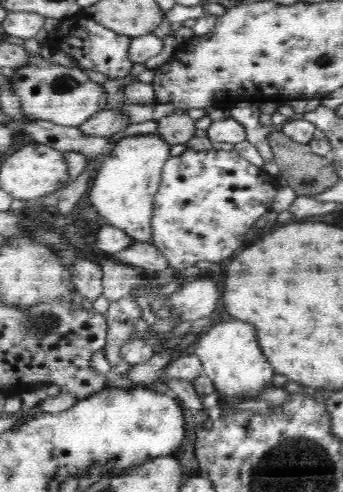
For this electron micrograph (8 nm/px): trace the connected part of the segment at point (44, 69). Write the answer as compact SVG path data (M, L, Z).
M43 59L12 68L14 76L8 77L10 89L20 98L25 117L44 119L66 126L80 126L106 106L106 90L93 82L80 68L50 65Z

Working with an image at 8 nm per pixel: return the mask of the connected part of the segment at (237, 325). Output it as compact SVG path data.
M238 319L216 323L198 335L192 350L202 361L203 375L213 381L222 396L238 400L260 398L261 392L274 382L276 372L258 344L252 323Z

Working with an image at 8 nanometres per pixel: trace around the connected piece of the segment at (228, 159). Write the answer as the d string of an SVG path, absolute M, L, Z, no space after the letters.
M212 148L204 152L187 149L178 156L170 155L163 166L151 218L153 244L166 256L169 267L183 273L198 262L220 263L232 258L236 250L243 247L245 235L254 227L254 222L272 209L274 184L270 177L271 172L266 167L251 164L234 149L223 151Z

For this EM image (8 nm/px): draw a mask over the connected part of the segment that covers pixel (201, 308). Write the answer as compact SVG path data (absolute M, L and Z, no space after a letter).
M197 277L176 289L170 295L172 315L180 320L193 321L198 318L209 317L221 302L221 293L214 280Z

